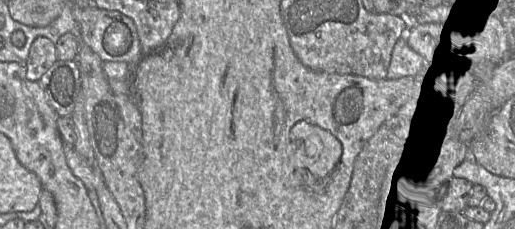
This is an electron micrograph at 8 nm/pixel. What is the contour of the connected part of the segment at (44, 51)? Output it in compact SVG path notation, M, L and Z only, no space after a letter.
M37 37L26 60L27 79L38 82L57 60L55 44L46 37Z

